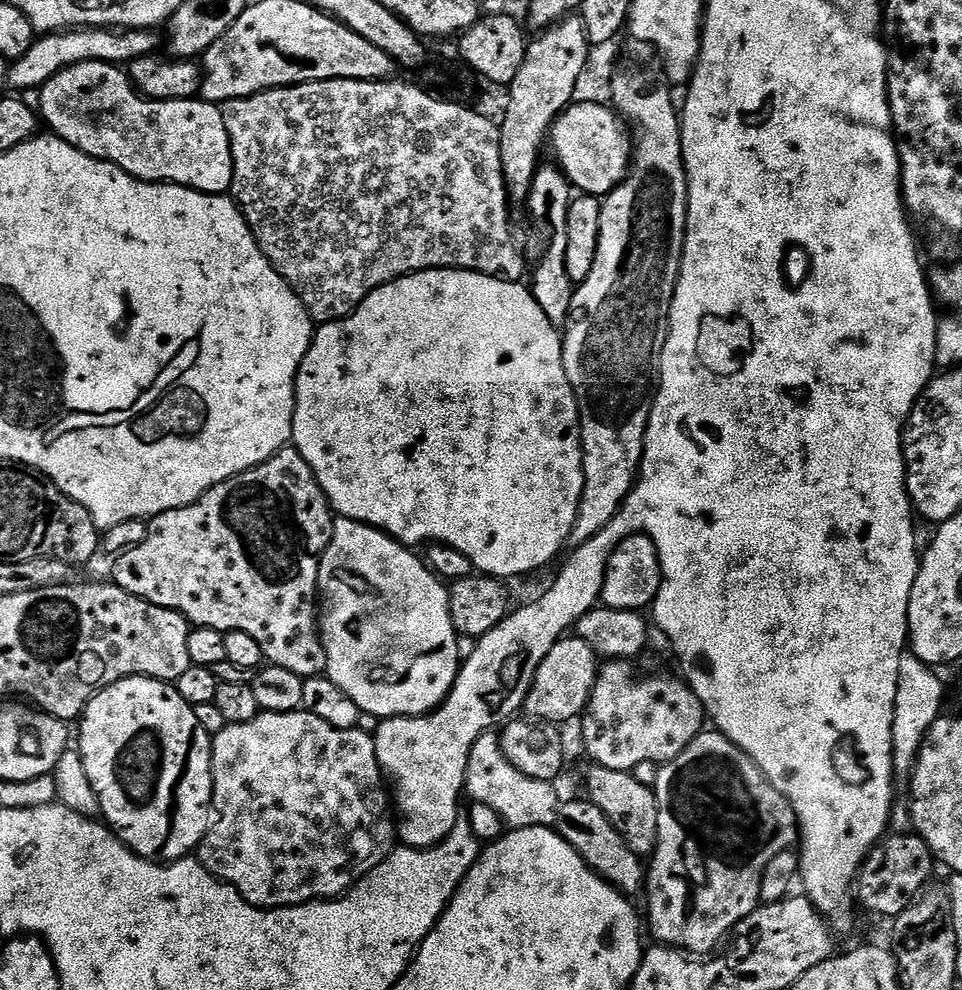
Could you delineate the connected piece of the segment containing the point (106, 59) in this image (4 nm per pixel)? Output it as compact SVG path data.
M81 28L79 30L65 30L41 35L33 39L30 50L22 54L22 58L11 61L8 70L9 89L17 88L20 92L39 90L44 87L54 74L61 72L63 68L69 68L82 62L101 60L103 64L115 64L127 66L132 60L143 56L151 56L161 47L162 40L156 37L155 31L146 28Z

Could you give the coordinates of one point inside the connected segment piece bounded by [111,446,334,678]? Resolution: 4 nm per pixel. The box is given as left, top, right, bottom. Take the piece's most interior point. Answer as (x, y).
(245, 557)

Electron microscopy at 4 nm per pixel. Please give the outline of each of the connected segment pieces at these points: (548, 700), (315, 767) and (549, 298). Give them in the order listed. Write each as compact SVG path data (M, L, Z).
M572 634L559 640L542 658L542 666L538 666L538 674L534 674L534 682L524 699L523 715L527 719L564 726L567 720L575 721L588 707L588 699L596 685L598 657L586 642L582 642Z
M303 710L295 712L261 711L250 722L225 724L217 736L212 737L212 806L220 821L209 827L203 844L198 849L198 859L210 875L217 880L237 888L246 903L255 908L293 908L295 904L310 904L317 900L339 898L355 888L364 876L369 876L384 859L397 847L398 824L394 819L394 808L390 803L390 792L386 787L386 777L380 771L376 742L370 733L354 727L350 730L338 730L322 718Z
M552 162L541 163L534 174L534 182L530 186L530 194L526 201L528 216L532 219L532 228L544 247L544 253L536 264L536 269L531 269L530 287L532 297L542 306L542 314L550 318L550 322L557 326L568 323L572 293L574 285L572 279L566 274L566 226L568 225L568 211L574 199L574 189L564 173Z

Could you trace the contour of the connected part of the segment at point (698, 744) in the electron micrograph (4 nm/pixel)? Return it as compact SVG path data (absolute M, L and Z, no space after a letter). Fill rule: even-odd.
M718 730L701 732L678 758L663 765L654 791L658 802L658 842L650 857L652 865L649 863L646 868L648 920L661 945L704 958L725 943L738 922L761 907L760 883L770 858L797 843L796 815L754 761Z

